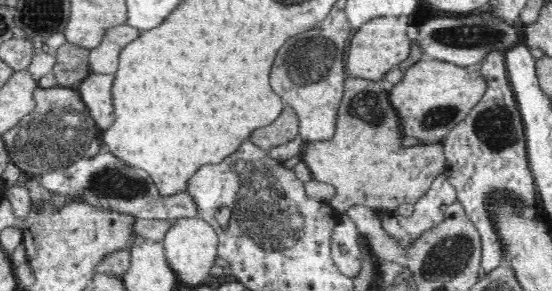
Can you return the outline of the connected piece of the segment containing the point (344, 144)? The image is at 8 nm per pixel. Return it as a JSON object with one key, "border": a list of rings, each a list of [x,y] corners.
{"border":[[[346,72],[344,77],[344,95],[336,111],[335,130],[325,142],[305,142],[302,162],[308,166],[312,178],[319,182],[327,182],[335,187],[335,196],[330,199],[330,206],[341,216],[347,215],[353,205],[369,206],[369,210],[396,211],[400,204],[415,204],[431,186],[433,180],[444,173],[445,157],[442,143],[404,147],[400,125],[397,124],[396,110],[387,102],[386,86],[391,82],[384,79],[371,81],[356,77]]]}

